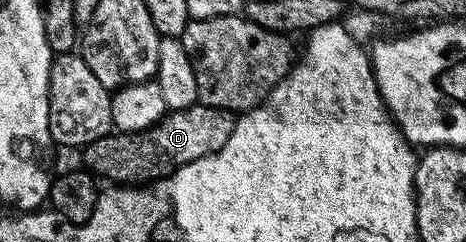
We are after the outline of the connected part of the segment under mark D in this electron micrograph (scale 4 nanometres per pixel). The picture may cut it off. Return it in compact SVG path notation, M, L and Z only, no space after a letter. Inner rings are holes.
M188 106L182 110L171 110L165 113L149 130L140 130L134 134L124 132L110 132L105 137L89 142L80 151L84 169L98 179L110 178L113 184L148 184L165 178L168 174L176 172L178 166L186 166L208 154L219 152L223 144L227 144L227 136L235 128L237 118L234 111L220 110L214 106Z

